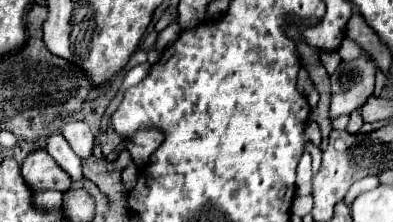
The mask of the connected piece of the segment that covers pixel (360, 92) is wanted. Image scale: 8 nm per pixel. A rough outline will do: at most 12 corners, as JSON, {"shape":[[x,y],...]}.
{"shape":[[364,55],[330,75],[330,117],[350,115],[374,93],[376,63]]}

